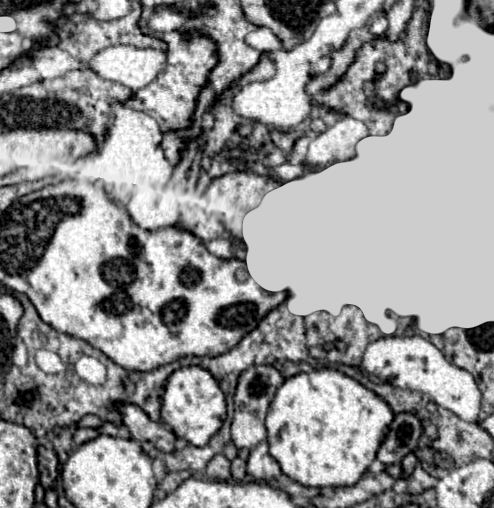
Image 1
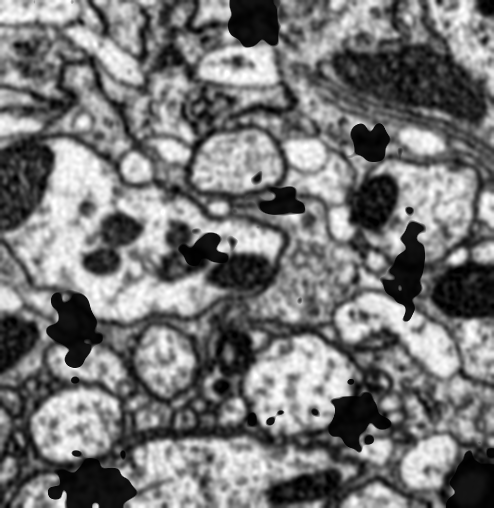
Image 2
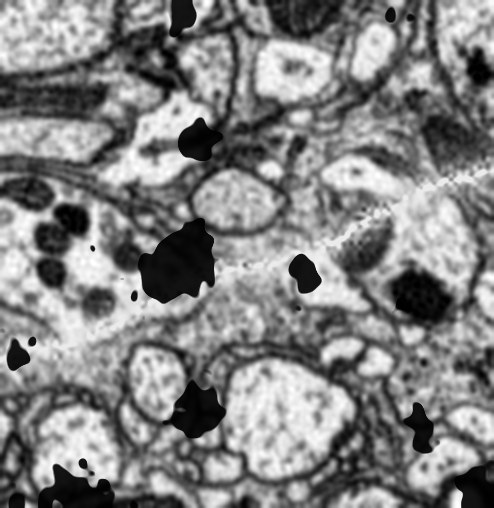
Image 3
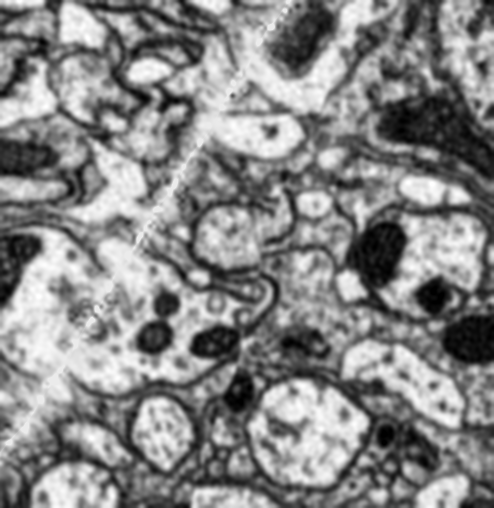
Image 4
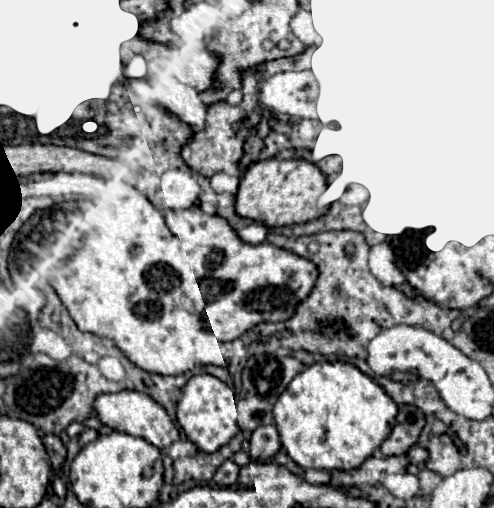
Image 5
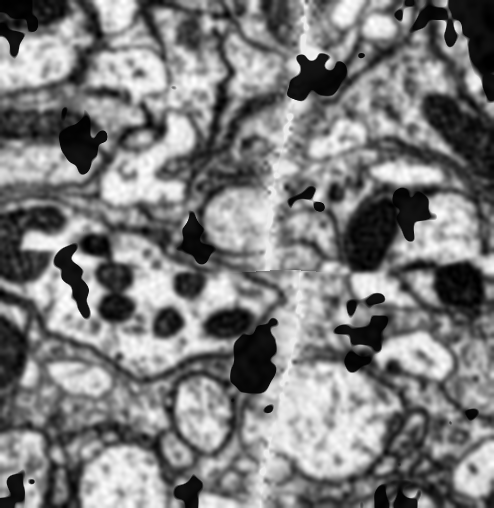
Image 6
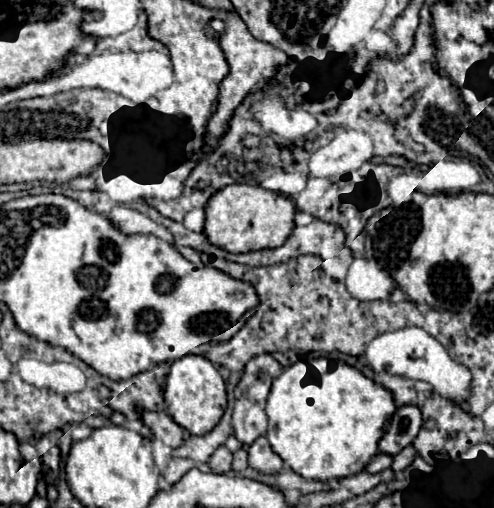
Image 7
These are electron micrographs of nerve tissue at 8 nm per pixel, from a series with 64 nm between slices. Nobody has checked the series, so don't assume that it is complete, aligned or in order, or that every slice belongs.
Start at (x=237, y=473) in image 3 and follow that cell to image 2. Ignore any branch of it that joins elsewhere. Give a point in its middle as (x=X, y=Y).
(x=232, y=413)

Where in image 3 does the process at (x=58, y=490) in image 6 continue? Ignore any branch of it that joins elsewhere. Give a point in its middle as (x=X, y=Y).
(x=14, y=459)

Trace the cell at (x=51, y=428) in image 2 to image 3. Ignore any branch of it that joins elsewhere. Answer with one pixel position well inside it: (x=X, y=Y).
(x=77, y=451)

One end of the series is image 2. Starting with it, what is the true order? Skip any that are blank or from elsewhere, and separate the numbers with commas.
2, 5, 4, 1, 7, 6, 3

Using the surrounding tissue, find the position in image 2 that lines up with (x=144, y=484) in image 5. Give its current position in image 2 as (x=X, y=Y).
(x=106, y=436)

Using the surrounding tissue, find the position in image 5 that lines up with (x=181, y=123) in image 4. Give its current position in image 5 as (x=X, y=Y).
(x=247, y=61)

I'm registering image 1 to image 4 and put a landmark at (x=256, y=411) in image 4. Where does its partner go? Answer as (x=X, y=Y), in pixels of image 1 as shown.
(x=275, y=407)

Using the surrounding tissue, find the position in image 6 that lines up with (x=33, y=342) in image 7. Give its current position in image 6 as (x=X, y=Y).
(x=59, y=342)

